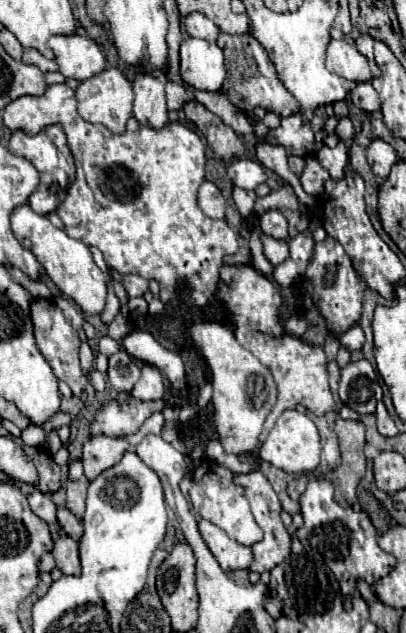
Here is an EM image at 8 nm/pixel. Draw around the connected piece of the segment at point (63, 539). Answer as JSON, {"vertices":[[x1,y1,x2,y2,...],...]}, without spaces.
{"vertices":[[62,534,52,548,56,566,62,574,80,574,80,560,78,560,78,542,68,534]]}

